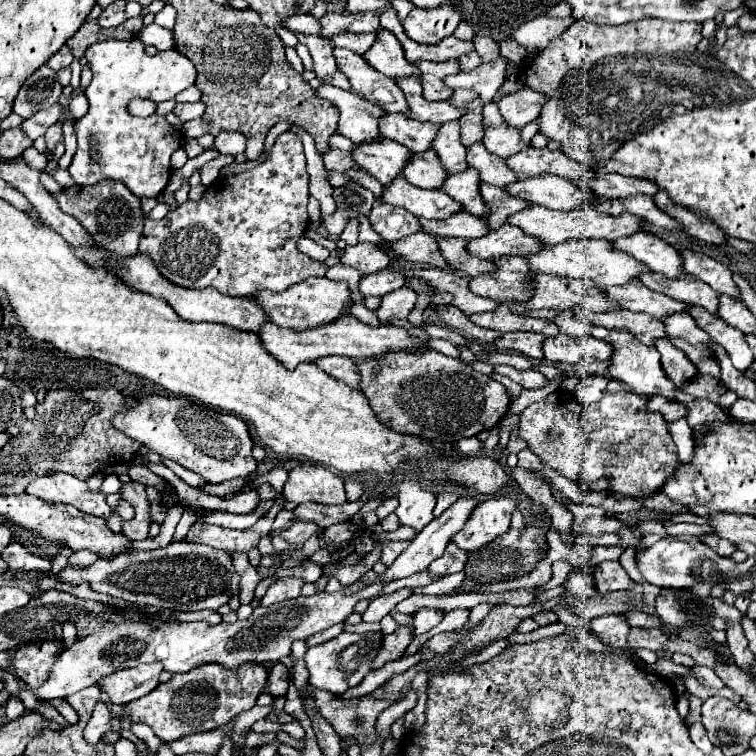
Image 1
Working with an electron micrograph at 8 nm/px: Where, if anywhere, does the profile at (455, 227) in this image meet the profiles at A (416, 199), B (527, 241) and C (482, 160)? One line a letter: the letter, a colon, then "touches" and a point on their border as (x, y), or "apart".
A: touches (444, 218)
B: touches (480, 237)
C: apart

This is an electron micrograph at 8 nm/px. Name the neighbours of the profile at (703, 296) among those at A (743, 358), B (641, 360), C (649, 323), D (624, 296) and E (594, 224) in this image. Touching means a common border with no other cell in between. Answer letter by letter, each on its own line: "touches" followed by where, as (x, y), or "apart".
A: touches (704, 309)
B: apart
C: apart
D: touches (663, 293)
E: apart

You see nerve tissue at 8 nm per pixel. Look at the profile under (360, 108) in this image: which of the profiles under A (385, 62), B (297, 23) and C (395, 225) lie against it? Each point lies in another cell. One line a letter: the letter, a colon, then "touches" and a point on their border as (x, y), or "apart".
A: apart
B: apart
C: apart

